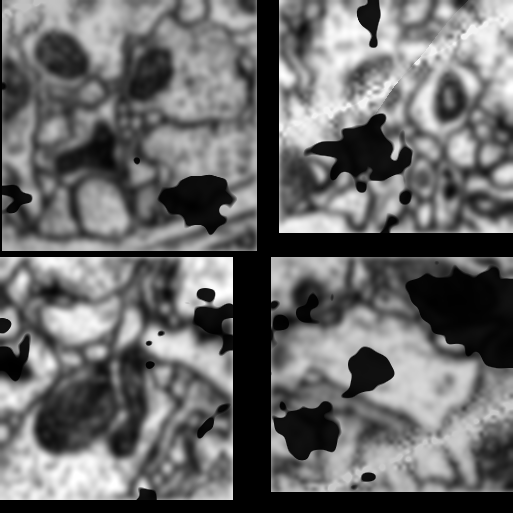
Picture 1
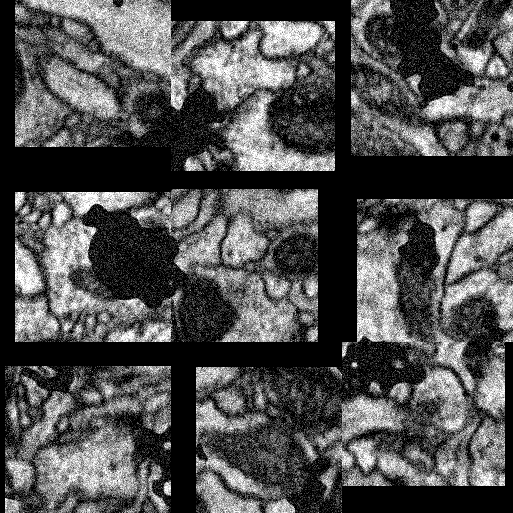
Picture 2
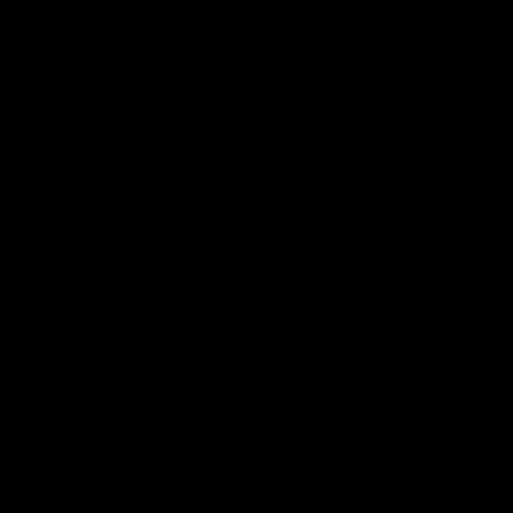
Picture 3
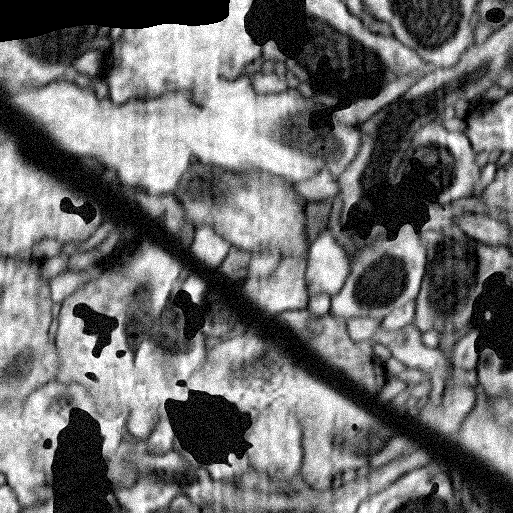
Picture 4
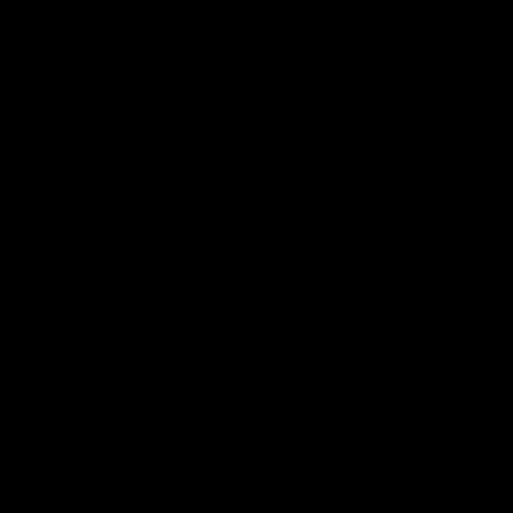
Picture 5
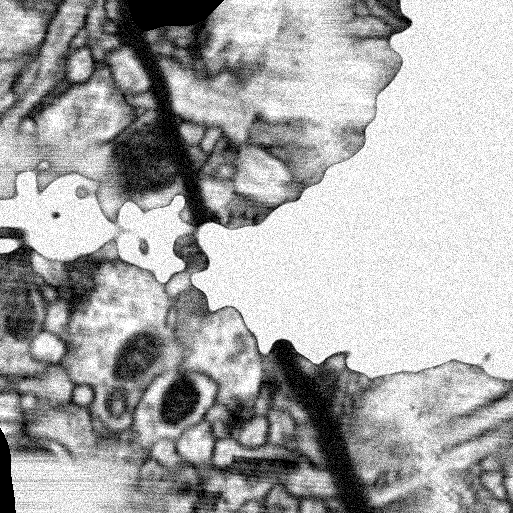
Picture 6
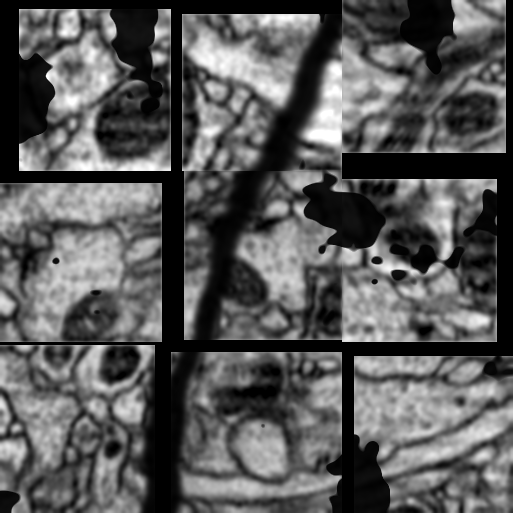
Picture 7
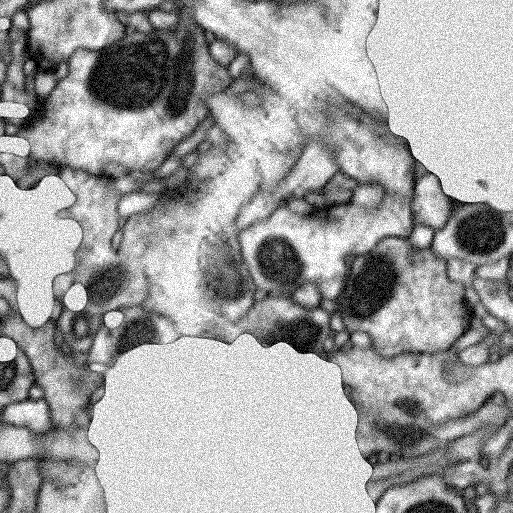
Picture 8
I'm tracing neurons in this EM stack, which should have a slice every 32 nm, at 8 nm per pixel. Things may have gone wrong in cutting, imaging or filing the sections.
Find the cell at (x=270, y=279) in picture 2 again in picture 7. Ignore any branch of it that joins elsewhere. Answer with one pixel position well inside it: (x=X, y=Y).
(x=417, y=291)

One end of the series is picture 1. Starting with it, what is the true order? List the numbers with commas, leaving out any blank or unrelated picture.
1, 7, 6, 8, 4, 2

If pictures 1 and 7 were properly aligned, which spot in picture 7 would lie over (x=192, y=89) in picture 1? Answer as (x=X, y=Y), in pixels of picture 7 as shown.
(x=356, y=337)

